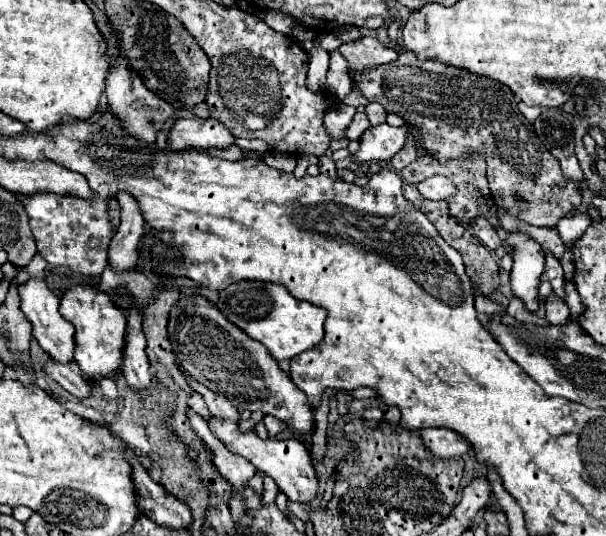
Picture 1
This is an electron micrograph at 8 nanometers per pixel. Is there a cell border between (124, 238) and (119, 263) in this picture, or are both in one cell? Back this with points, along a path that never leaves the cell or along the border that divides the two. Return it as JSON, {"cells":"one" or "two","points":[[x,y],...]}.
{"cells":"one","points":[[123,251]]}

